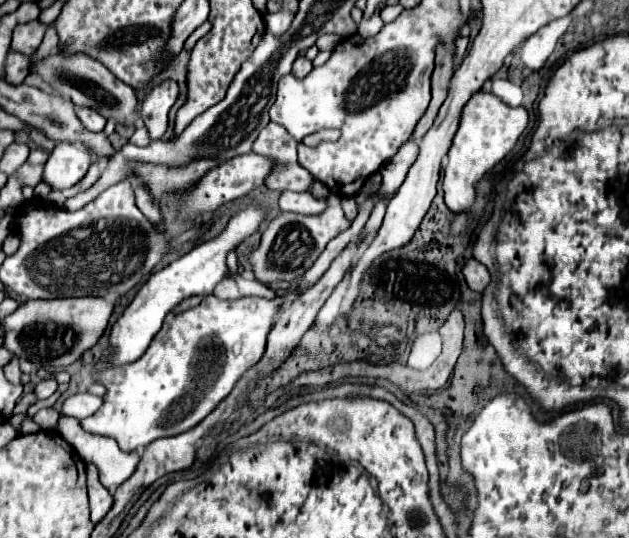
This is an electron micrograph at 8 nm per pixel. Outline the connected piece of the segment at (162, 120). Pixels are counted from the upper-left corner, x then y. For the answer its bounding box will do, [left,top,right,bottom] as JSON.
[141,80,179,140]

